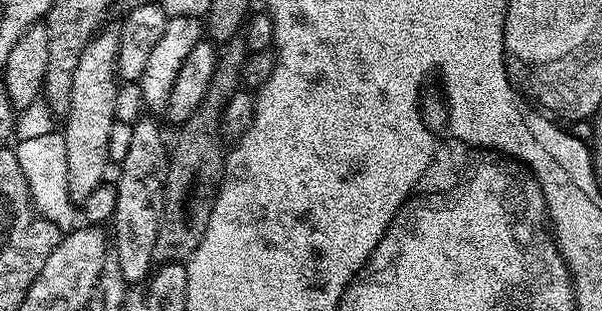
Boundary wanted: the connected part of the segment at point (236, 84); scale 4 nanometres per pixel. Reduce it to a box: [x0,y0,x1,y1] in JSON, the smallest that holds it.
[153,36,248,263]

